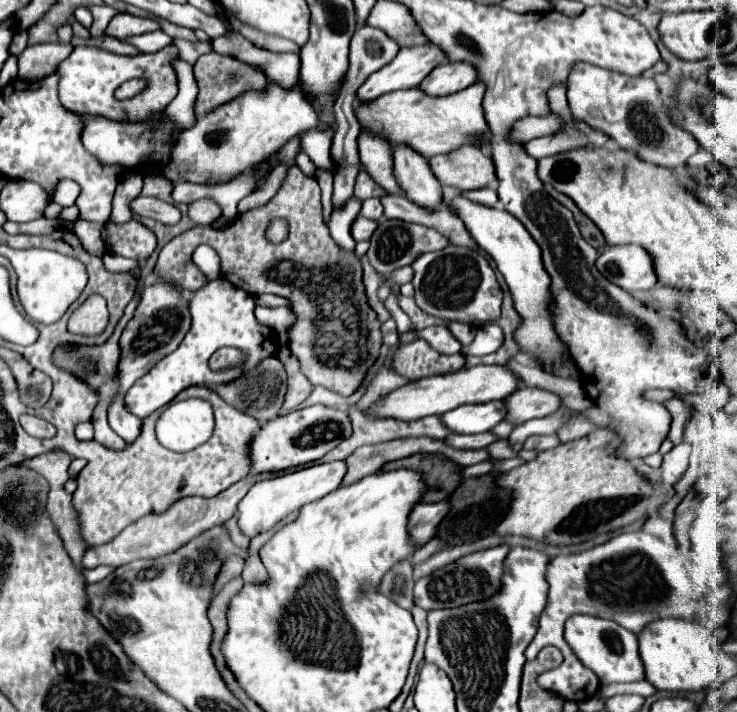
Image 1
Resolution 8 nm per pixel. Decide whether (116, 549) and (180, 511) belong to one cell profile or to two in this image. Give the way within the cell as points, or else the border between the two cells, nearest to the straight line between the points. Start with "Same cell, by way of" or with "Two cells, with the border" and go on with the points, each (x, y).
Same cell, by way of (153, 537)

